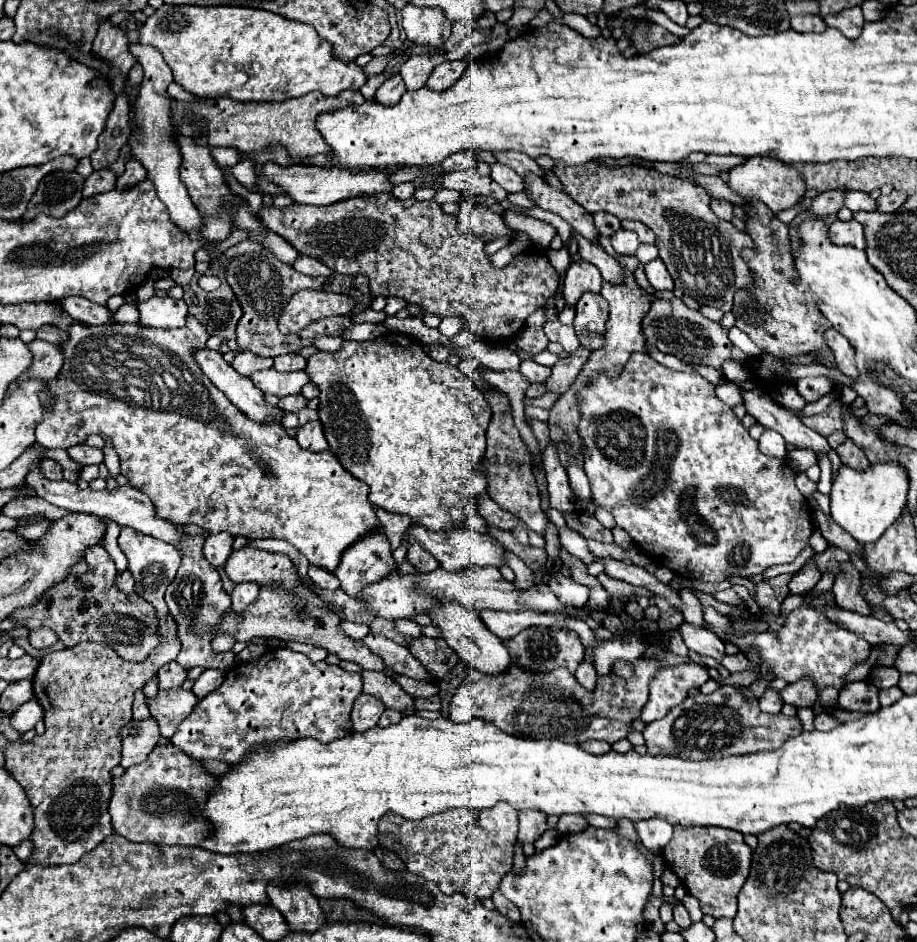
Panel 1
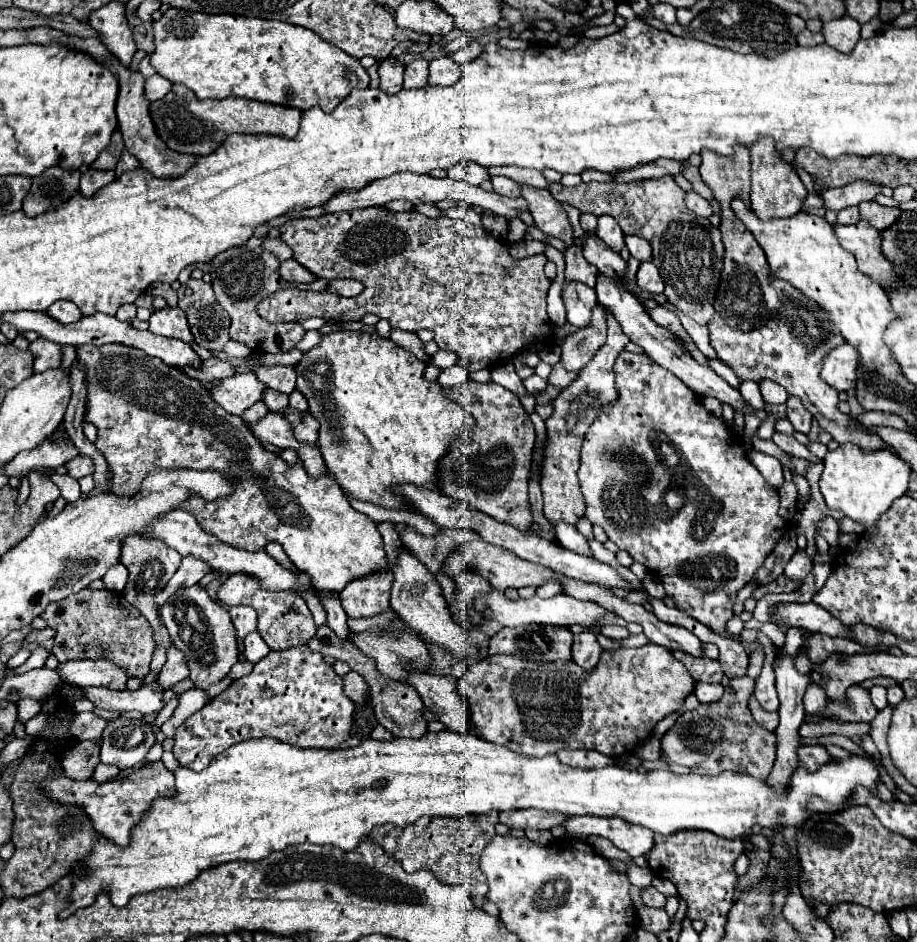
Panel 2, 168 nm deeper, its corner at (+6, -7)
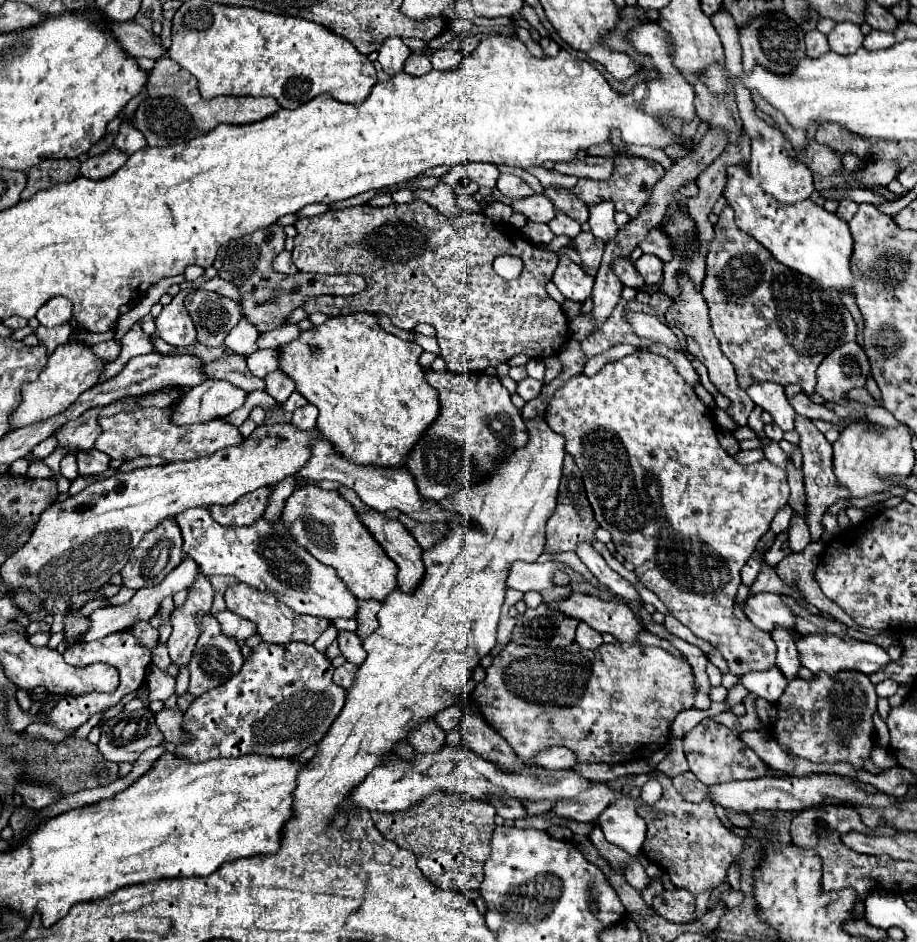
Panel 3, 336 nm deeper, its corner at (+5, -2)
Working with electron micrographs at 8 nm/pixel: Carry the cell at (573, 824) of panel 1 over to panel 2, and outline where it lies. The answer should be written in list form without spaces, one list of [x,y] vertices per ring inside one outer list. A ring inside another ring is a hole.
[[[569,818],[565,824],[569,836],[587,838],[591,834],[607,838],[629,856],[645,856],[653,848],[653,830],[623,822],[623,818]]]

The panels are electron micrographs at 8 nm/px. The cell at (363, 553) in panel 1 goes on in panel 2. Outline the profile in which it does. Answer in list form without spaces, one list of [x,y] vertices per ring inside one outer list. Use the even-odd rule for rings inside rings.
[[[377,572],[367,578],[353,580],[339,592],[341,606],[349,618],[371,618],[389,610],[389,592],[393,572]]]

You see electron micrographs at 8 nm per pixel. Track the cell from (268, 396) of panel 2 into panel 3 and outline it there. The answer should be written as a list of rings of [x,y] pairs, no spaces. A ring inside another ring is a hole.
[[[230,355],[216,363],[206,363],[206,373],[214,379],[226,379],[236,387],[242,387],[246,393],[266,391],[266,383],[260,377],[254,377],[246,367],[246,357]]]

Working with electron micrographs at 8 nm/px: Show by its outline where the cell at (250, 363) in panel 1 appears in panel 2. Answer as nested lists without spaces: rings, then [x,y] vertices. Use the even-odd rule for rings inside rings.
[[[209,358],[201,362],[201,368],[193,368],[193,366],[185,366],[181,368],[181,372],[185,372],[187,376],[199,380],[199,382],[215,382],[215,380],[223,380],[227,376],[233,376],[235,370],[229,362],[223,362],[219,358]]]

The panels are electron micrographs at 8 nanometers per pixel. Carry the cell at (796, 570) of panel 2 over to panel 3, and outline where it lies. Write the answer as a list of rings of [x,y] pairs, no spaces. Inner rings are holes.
[[[794,513],[792,521],[790,521],[788,547],[792,549],[792,553],[800,553],[808,543],[810,543],[810,533],[808,533],[806,519],[804,519],[804,517],[798,517],[798,515]]]

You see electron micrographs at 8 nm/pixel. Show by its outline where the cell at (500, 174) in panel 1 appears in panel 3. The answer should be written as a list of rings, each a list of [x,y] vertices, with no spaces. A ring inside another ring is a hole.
[[[500,173],[498,177],[498,185],[500,193],[508,199],[520,199],[520,197],[528,197],[528,195],[534,195],[534,191],[516,175],[510,175],[510,173]]]

